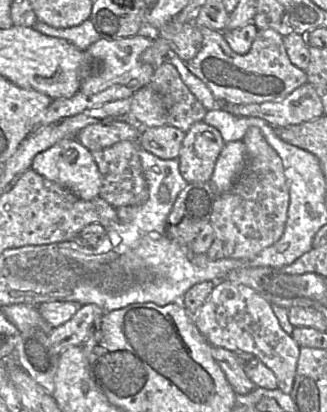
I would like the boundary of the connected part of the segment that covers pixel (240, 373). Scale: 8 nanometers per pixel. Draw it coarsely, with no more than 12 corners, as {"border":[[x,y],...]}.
{"border":[[212,346],[211,354],[236,394],[256,388],[236,353]]}

